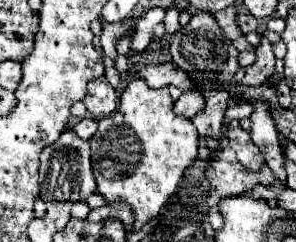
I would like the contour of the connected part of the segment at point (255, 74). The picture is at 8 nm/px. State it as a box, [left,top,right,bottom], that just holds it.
[241,32,275,86]

